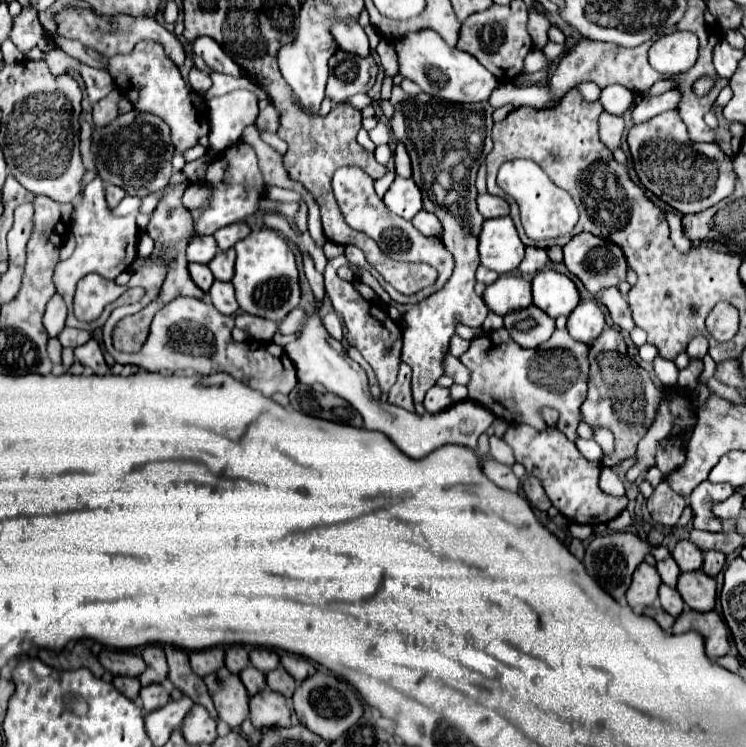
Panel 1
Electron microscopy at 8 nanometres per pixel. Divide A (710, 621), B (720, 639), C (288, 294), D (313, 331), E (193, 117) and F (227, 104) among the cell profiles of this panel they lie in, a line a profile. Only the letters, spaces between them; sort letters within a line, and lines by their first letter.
A B
C
D
E
F

